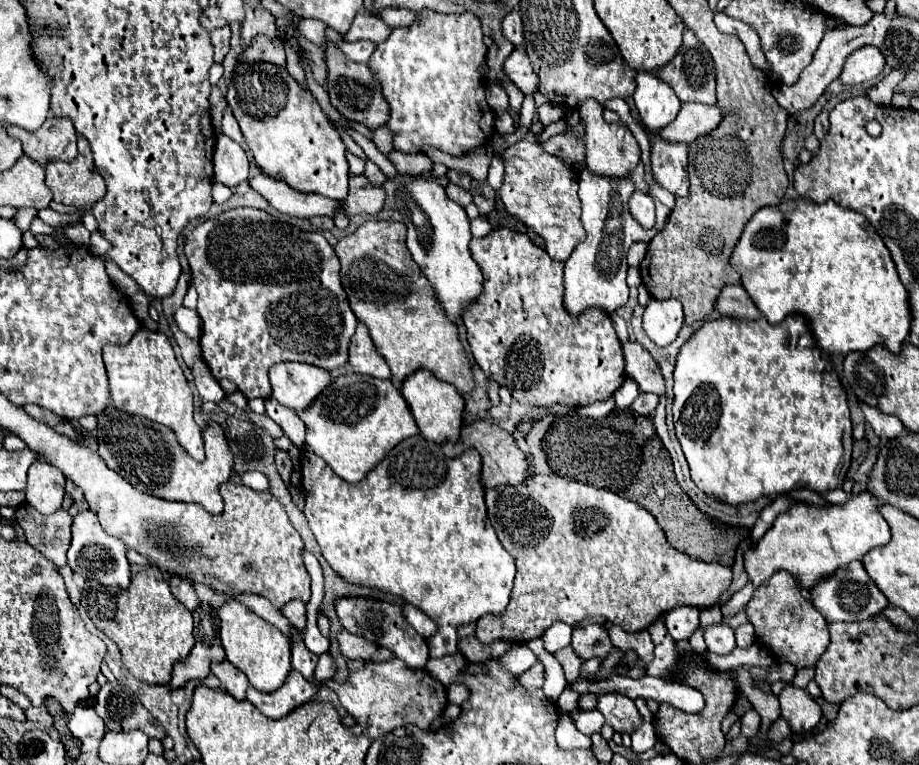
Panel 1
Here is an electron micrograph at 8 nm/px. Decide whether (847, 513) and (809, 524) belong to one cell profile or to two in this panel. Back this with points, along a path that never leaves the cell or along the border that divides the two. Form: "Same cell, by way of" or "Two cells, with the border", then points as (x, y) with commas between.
Same cell, by way of (828, 521)

